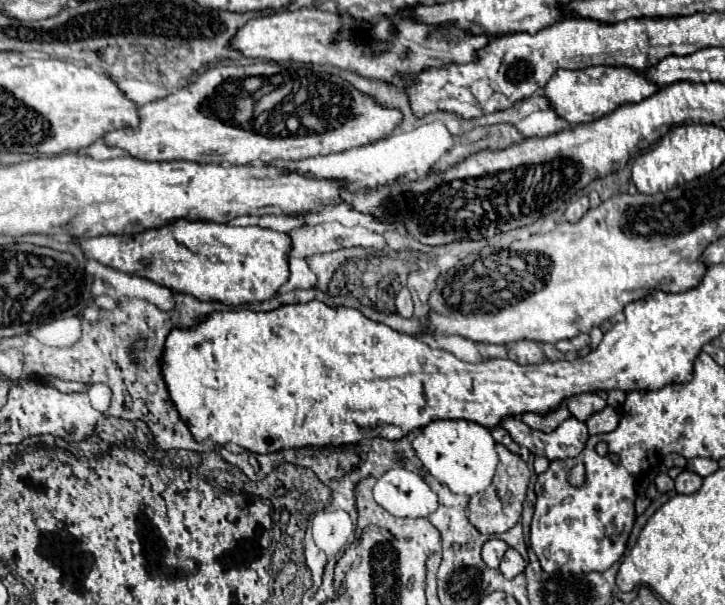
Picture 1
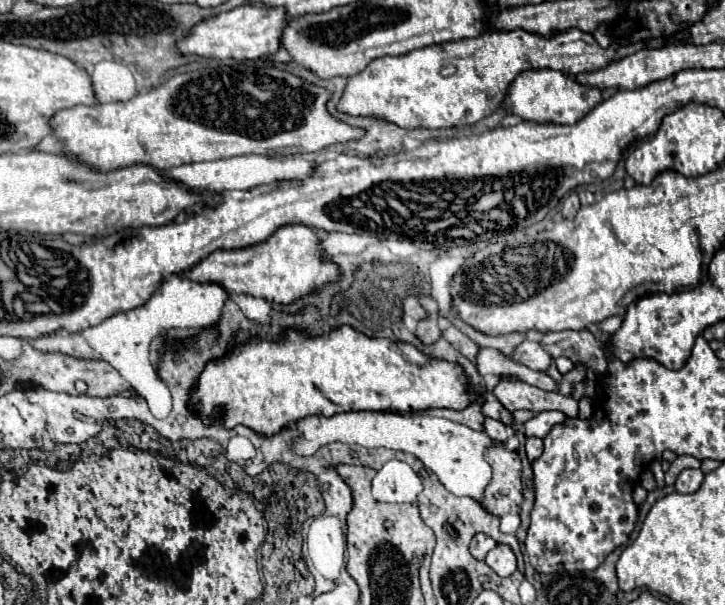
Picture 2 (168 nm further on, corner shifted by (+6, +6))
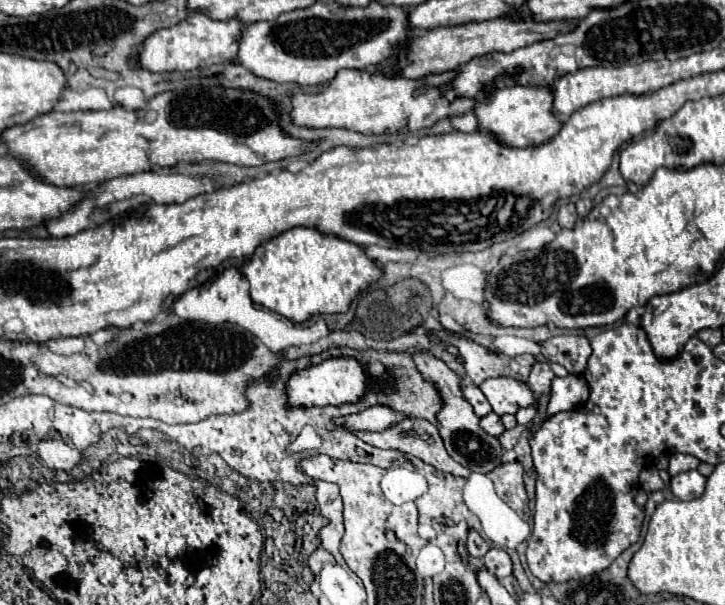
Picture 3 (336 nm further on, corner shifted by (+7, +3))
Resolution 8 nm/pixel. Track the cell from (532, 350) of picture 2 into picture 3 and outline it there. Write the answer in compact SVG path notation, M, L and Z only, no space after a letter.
M535 362L533 364L533 370L529 374L529 388L533 388L533 392L537 392L537 396L541 394L549 394L551 392L551 382L553 382L555 374L551 372L549 364L541 364L541 362Z

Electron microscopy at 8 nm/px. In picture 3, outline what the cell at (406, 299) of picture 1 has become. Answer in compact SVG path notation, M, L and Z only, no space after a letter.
M433 330L433 334L437 338L441 338L443 342L449 342L459 348L461 356L465 358L465 370L477 386L481 382L485 382L487 378L495 378L495 376L527 380L527 376L531 372L531 364L535 362L531 354L509 358L505 354L491 352L473 340L457 340L445 330Z

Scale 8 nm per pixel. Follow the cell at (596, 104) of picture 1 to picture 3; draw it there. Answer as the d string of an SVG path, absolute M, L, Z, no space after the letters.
M501 86L489 100L481 100L473 110L479 130L491 132L501 140L501 144L511 148L525 148L533 144L543 144L545 140L553 138L561 128L561 122L553 114L553 92L539 86Z

